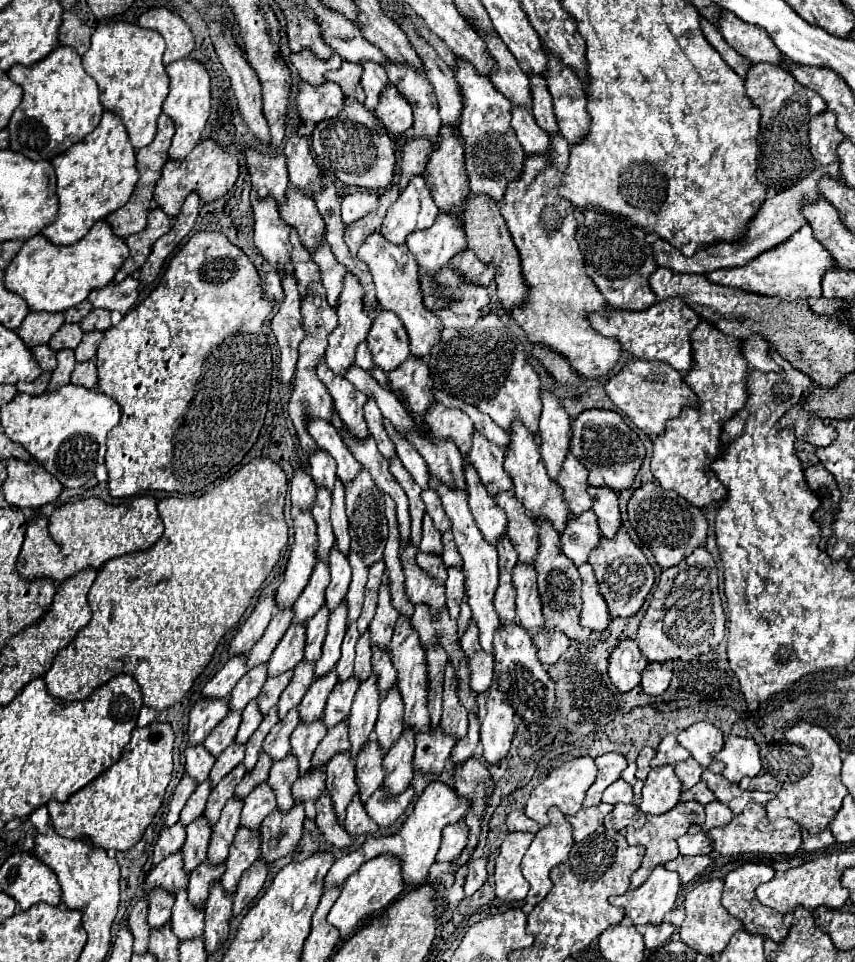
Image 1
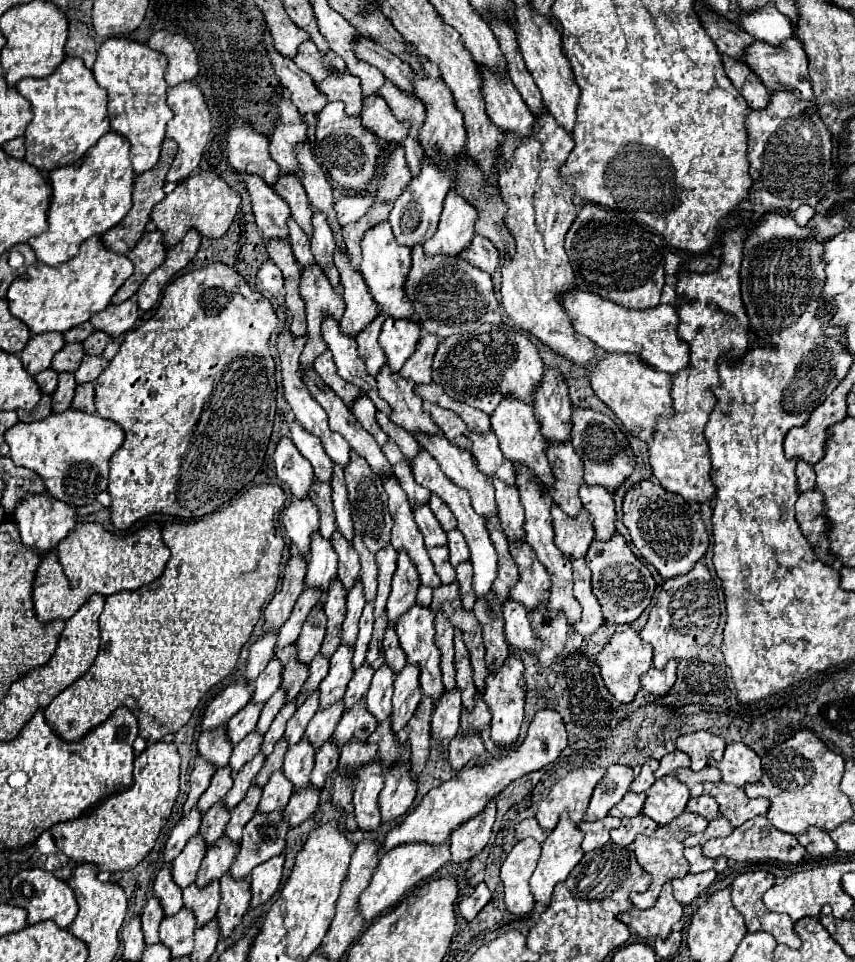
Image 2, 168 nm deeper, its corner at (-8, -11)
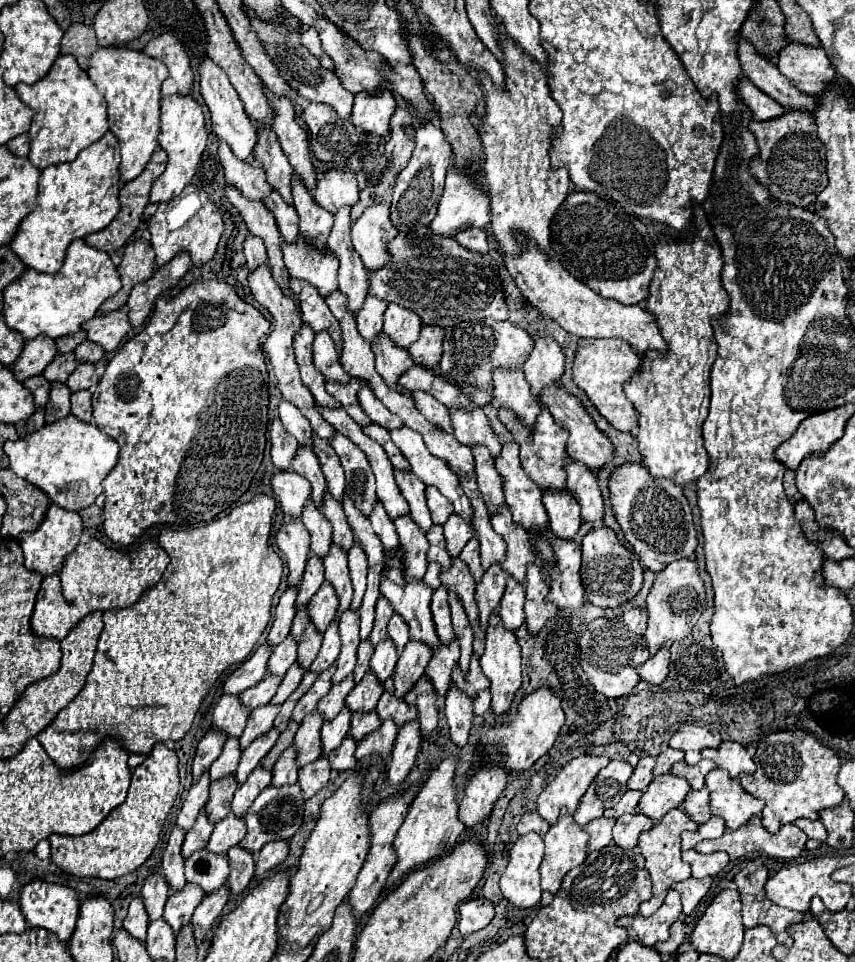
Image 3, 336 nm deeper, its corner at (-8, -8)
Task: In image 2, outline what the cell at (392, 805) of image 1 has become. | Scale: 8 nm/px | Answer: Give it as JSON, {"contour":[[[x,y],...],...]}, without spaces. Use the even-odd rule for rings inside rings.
{"contour":[[[395,766],[385,772],[385,788],[379,794],[381,820],[391,822],[403,816],[415,800],[417,784],[409,776],[409,766]]]}

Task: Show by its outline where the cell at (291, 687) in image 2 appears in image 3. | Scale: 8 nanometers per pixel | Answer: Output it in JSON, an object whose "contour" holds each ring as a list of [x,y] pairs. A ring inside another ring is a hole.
{"contour":[[[301,607],[293,619],[293,627],[291,627],[291,635],[293,639],[299,643],[299,655],[297,655],[297,661],[303,669],[309,669],[309,665],[313,663],[313,659],[317,657],[319,653],[319,647],[321,647],[321,641],[323,641],[323,635],[317,633],[315,625],[311,623],[309,619],[309,613],[307,613],[307,607]]]}

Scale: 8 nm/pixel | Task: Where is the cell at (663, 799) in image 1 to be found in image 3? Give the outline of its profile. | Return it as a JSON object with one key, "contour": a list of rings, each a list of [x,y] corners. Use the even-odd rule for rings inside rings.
{"contour":[[[665,773],[655,777],[647,791],[639,799],[639,809],[653,821],[663,819],[663,815],[683,803],[687,793],[691,791],[687,779],[677,777],[673,773]]]}

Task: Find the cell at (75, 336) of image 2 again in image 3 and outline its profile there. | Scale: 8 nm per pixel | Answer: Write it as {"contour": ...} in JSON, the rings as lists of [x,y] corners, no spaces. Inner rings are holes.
{"contour":[[[77,331],[73,335],[67,335],[67,337],[61,337],[61,339],[55,339],[55,345],[57,345],[57,351],[59,353],[73,353],[75,347],[79,343],[85,341],[85,331]]]}

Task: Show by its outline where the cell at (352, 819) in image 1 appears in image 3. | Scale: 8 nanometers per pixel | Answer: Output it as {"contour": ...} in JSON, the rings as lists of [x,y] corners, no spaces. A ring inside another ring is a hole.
{"contour":[[[385,719],[381,723],[381,727],[377,727],[377,731],[371,731],[369,735],[365,735],[365,739],[361,739],[357,743],[357,749],[355,749],[357,761],[369,757],[371,753],[379,753],[383,757],[383,761],[387,761],[391,755],[397,731],[399,731],[399,727],[397,727],[395,719]]]}

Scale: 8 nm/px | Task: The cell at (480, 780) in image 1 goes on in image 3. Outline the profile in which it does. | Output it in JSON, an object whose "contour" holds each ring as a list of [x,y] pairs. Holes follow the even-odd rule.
{"contour":[[[453,683],[449,685],[449,691],[445,695],[445,715],[451,731],[451,741],[459,747],[467,745],[471,719],[473,719],[473,703],[471,697],[459,691]]]}

